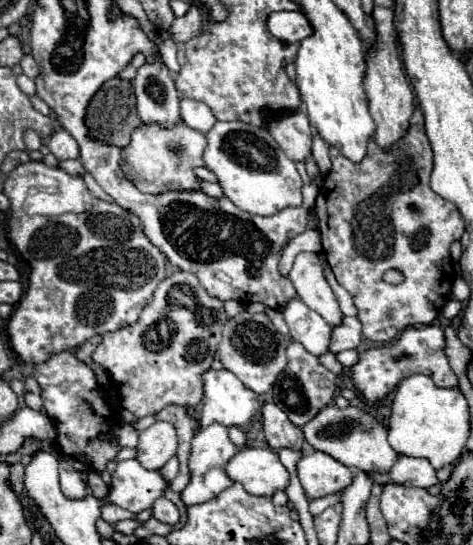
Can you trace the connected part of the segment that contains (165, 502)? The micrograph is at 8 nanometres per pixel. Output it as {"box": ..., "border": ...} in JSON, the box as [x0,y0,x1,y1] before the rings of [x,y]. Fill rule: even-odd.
{"box":[152,496,180,526],"border":[[[160,496],[160,498],[154,502],[152,510],[154,510],[154,518],[156,518],[156,520],[160,520],[160,522],[164,522],[164,524],[170,524],[170,526],[178,524],[178,518],[180,518],[178,508],[176,508],[168,498]]]}

